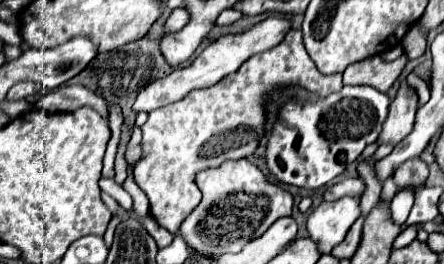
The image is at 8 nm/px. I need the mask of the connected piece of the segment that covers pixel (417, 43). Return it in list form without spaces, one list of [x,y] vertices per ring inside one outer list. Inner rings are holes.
[[[413,26],[411,28],[411,32],[407,34],[407,38],[403,40],[403,44],[405,44],[405,50],[407,50],[407,56],[413,60],[413,58],[417,58],[417,56],[421,56],[423,52],[425,52],[425,48],[427,48],[427,42],[425,42],[425,36],[417,30],[417,26]]]

